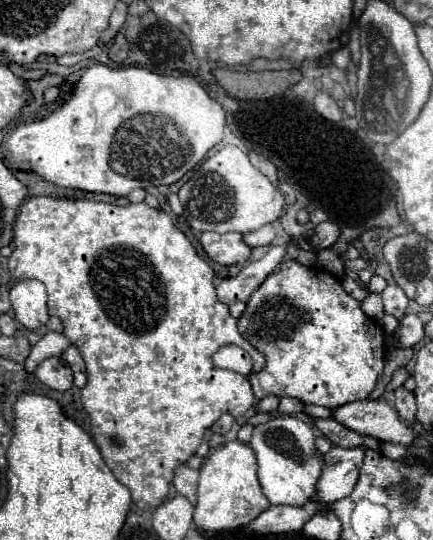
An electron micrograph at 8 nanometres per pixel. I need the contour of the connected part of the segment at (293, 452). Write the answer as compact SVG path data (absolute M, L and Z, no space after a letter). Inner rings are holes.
M274 416L266 424L254 426L250 446L258 460L258 480L270 504L300 506L316 496L316 484L324 466L324 456L314 446L312 428L296 416Z

